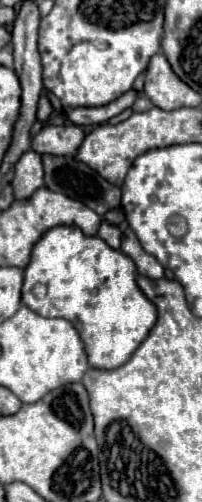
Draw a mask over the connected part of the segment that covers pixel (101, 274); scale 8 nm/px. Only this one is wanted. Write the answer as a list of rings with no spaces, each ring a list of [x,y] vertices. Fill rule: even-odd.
[[[56,226],[48,230],[34,246],[32,260],[24,270],[22,302],[40,316],[70,320],[84,342],[90,366],[100,370],[112,370],[122,366],[156,324],[156,308],[138,288],[136,268],[130,256],[110,248],[98,236],[86,236],[80,228],[74,226]],[[40,288],[44,290],[44,294],[38,294]]]

